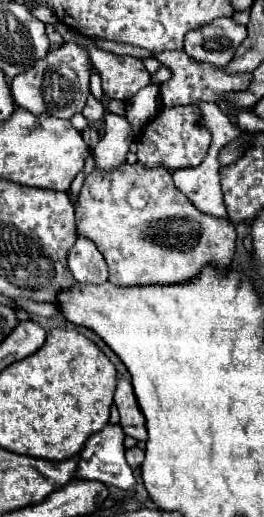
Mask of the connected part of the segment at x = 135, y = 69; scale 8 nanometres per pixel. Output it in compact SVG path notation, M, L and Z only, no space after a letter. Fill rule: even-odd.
M57 23L55 29L63 35L65 41L79 41L81 45L85 45L89 49L93 67L97 69L97 73L101 75L103 81L103 91L109 99L119 99L119 101L129 101L139 89L147 87L151 83L151 75L145 69L143 61L137 57L121 57L109 51L103 51L95 45L93 39L81 37L81 35L73 35L67 33L65 23Z

